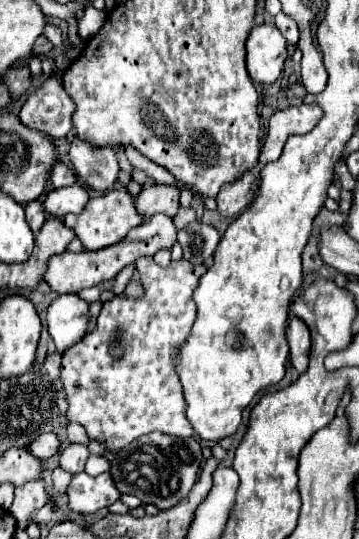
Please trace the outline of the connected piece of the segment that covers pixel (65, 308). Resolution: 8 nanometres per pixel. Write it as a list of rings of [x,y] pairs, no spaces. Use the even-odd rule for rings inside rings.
[[[60,295],[48,307],[48,331],[56,349],[64,353],[86,335],[88,303],[78,295]]]

